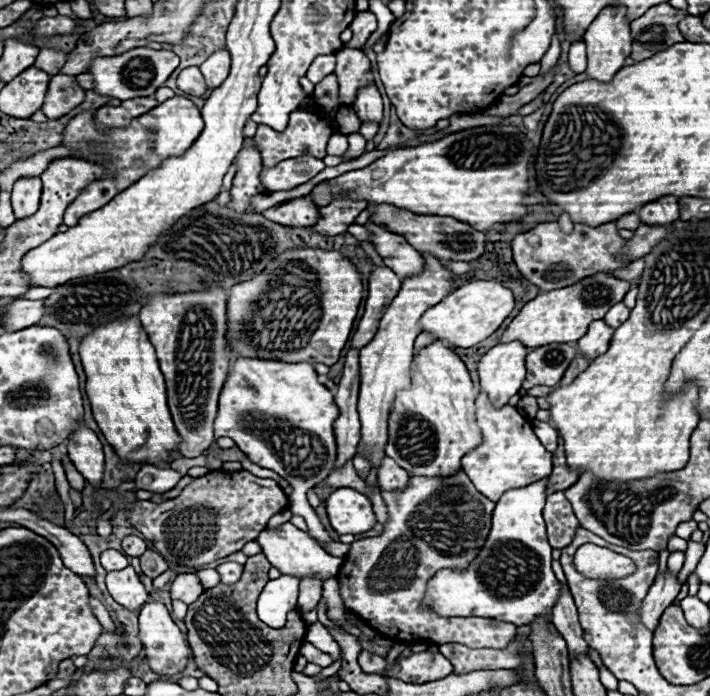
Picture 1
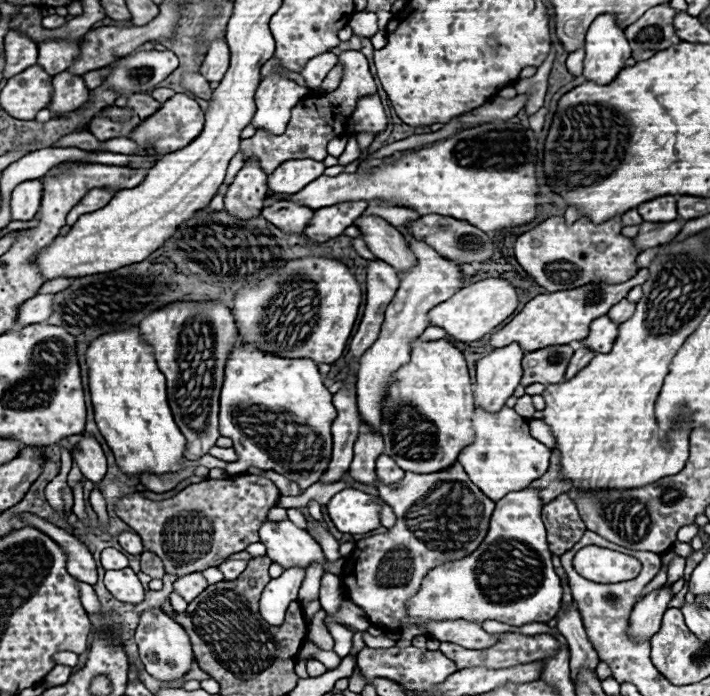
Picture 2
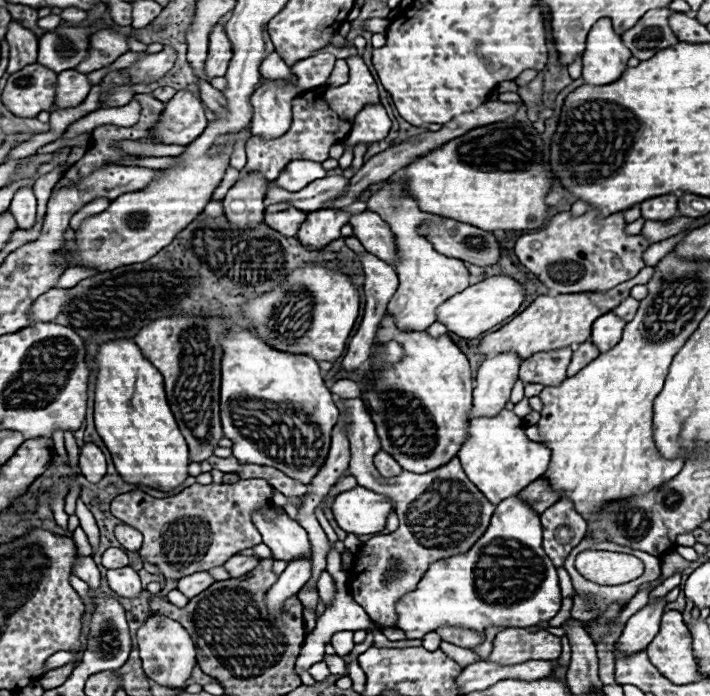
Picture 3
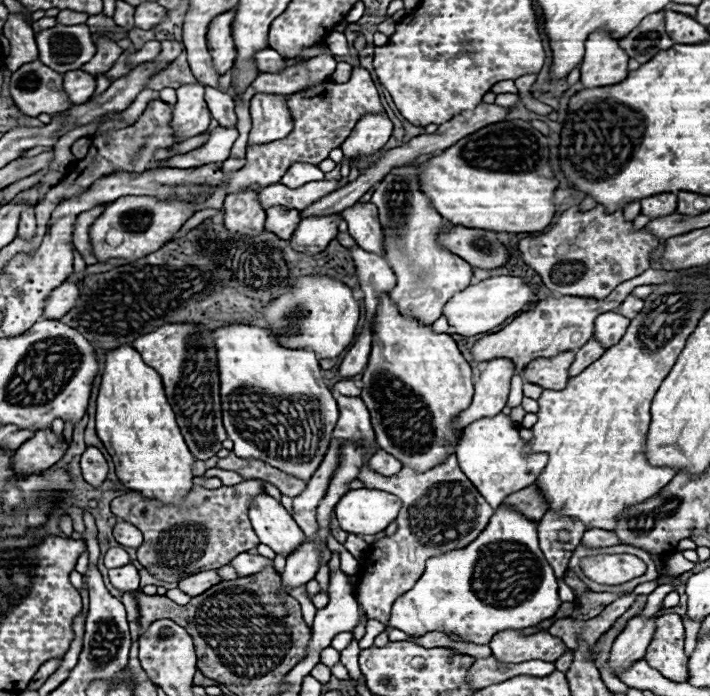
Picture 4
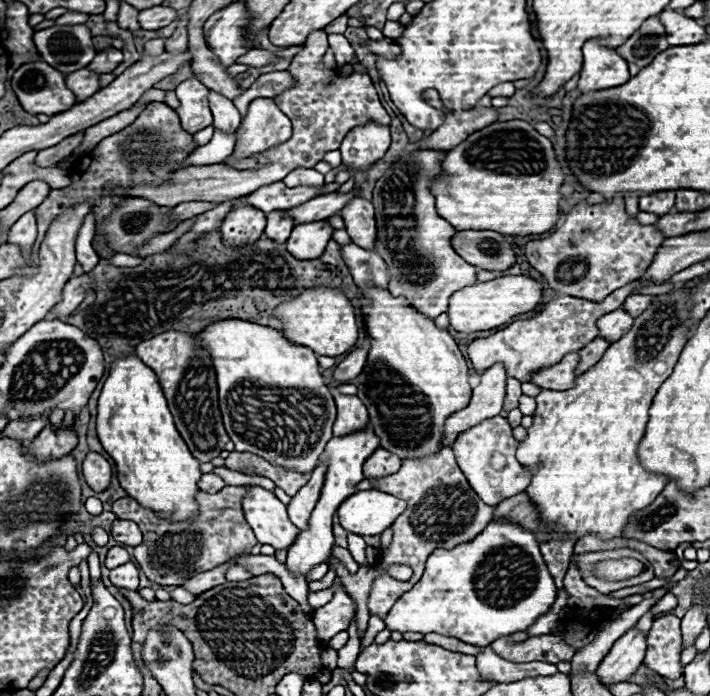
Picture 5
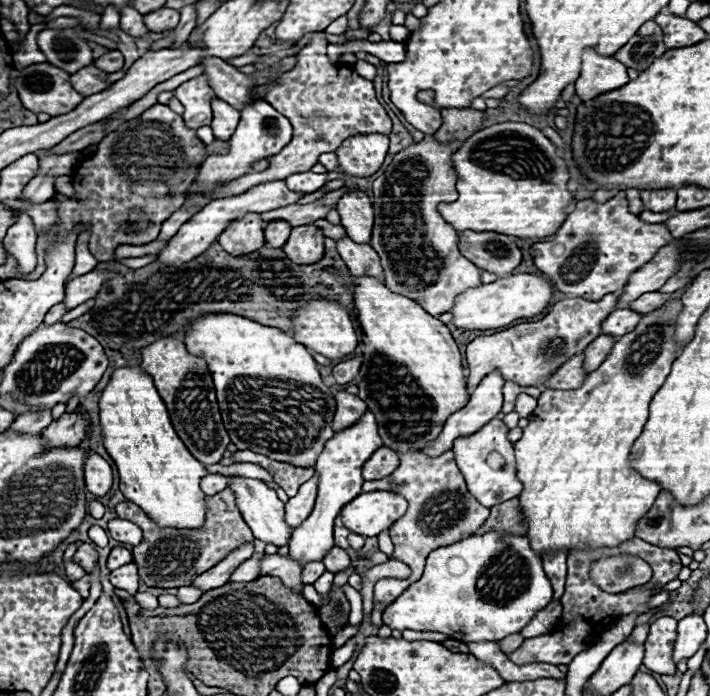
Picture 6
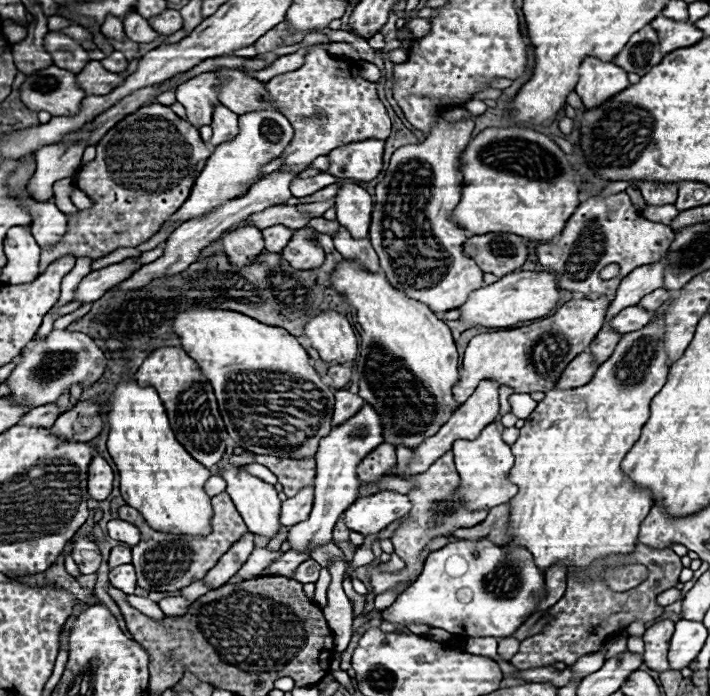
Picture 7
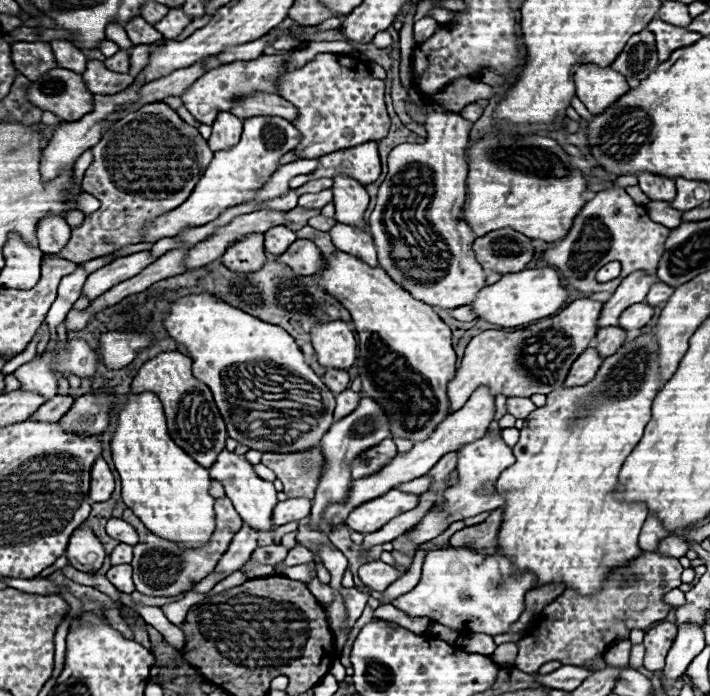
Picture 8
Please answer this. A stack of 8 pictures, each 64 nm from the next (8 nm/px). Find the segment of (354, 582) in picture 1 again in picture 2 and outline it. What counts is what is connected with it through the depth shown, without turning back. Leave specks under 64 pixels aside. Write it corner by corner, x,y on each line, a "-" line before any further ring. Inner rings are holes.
362,422
358,428
358,440
354,442
354,460
350,464
350,476
360,484
378,488
380,498
396,514
396,526
390,528
388,534
370,536
370,538
356,542
356,548
350,554
350,558
346,558
346,566
342,570
342,586
344,586
346,598
350,598
356,606
360,606
374,626
382,628
384,632
398,632
398,630
402,632
404,624
408,620
406,606
404,606
406,600
418,592
422,578
434,566
438,566
442,562
464,558
466,554
470,554
478,548
478,544
482,542
482,538
488,532
494,502
490,502
490,498
486,498
470,482
470,478
466,476
466,472
462,470
462,466
458,462
452,464
450,468
434,472
434,474
406,474
398,484
392,484
392,486
382,484
382,480
376,474
376,458
383,452
383,438
376,433
374,428
370,428
366,422
-
430,622
426,624
428,634
434,636
440,642
454,642
458,646
466,646
470,650
482,650
482,648
490,648
494,646
494,642
498,642
498,634
496,636
488,636
482,626
472,624
472,622

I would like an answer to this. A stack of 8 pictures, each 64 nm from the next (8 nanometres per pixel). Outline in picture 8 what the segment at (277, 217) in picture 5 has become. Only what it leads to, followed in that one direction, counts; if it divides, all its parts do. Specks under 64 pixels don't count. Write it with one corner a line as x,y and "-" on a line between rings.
274,226
264,234
264,248
268,254
280,256
288,250
290,242
296,240
296,232
288,230
286,226

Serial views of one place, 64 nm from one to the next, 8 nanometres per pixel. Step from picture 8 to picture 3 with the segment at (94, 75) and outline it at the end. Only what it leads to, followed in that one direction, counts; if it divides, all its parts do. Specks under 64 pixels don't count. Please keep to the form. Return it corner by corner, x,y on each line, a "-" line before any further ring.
64,70
58,74
58,86
56,86
56,106
58,108
76,108
80,106
88,92
92,88
92,82
86,74
76,70

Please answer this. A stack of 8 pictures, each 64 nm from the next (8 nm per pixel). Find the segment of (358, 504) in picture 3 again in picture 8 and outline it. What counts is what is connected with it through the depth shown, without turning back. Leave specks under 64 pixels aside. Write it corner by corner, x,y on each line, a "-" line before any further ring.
390,490
382,498
374,498
374,502
366,502
358,506
358,510
350,512
350,518
346,520
346,526
352,528
354,532
376,532
384,524
388,524
394,516
408,512
418,506
418,496
400,492
400,490

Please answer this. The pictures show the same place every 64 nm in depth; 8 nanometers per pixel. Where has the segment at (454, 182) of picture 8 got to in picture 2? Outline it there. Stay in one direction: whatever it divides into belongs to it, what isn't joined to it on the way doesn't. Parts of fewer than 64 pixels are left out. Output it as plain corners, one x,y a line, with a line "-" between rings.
370,200
364,214
378,214
380,218
384,218
386,222
396,226
400,230
400,234
406,238
408,248
416,256
416,264
410,270
404,270
400,274
400,288
386,308
386,320
382,324
382,332
380,332
378,340
364,352
364,356
360,360
360,370
356,376
356,394
358,394
360,414
362,414
364,422
370,424
378,432
380,430
380,414
382,414
382,398
386,396
386,386
388,386
394,370
398,370
398,366
402,366
410,360
410,340
420,336
430,326
428,312
434,306
438,306
440,302
450,298
454,292
464,288
464,274
462,274
462,268
458,262
440,256
426,242
410,236
406,226
420,218
420,214
414,212
412,208
398,206
398,204
386,202
386,200

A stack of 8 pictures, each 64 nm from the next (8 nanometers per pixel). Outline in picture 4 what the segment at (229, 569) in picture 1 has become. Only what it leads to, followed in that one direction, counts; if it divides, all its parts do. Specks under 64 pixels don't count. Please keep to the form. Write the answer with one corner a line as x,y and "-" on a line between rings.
246,552
246,554
238,554
238,558
234,558
230,564
236,568
236,572
240,576
250,576
250,574
258,574
266,566
274,566
274,560
264,558
260,554
248,554

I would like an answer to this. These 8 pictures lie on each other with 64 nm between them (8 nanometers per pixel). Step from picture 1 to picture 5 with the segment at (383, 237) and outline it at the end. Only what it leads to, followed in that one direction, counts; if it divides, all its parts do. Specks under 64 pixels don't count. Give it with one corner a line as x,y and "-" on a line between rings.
356,196
340,210
340,214
344,218
352,242
358,246
366,246
366,250
374,250
376,220
374,220
372,202

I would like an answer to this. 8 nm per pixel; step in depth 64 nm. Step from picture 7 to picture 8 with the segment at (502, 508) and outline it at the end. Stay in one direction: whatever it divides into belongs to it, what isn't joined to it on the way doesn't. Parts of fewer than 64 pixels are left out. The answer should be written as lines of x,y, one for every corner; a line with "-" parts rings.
502,508
490,512
490,518
478,526
468,526
458,530
450,538
450,546
468,546
474,552
492,552
496,546
496,534
502,524

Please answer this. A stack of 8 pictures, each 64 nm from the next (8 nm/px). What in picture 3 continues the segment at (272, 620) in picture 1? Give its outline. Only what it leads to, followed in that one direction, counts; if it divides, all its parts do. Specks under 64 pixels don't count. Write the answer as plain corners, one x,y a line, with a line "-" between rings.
296,558
294,562
288,562
286,570
280,574
270,594
266,594
270,614
278,614
282,602
290,596
296,596
298,590
310,580
310,576
312,576
312,558

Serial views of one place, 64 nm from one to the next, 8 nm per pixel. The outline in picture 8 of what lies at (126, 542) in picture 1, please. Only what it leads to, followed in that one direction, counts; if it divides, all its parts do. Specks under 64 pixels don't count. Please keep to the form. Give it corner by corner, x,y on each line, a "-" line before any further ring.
110,518
106,524
106,532
110,538
114,538
118,542
130,542
130,546
138,544
136,530
128,522
124,522
122,518

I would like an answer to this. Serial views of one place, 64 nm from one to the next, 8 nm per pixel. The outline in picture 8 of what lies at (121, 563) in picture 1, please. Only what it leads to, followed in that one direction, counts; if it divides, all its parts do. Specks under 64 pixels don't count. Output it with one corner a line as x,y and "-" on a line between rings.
118,544
118,546
114,548
114,552
110,554
110,558
112,558
112,566
116,566
118,562
130,562
130,560
132,560
132,546
128,546
128,544

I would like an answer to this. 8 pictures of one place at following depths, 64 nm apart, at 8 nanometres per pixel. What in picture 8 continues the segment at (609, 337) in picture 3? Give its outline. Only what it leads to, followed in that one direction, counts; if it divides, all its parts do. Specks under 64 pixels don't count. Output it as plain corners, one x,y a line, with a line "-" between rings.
640,302
622,312
618,326
624,330
640,330
642,326
646,326
650,322
652,316
654,316
654,308
646,302

